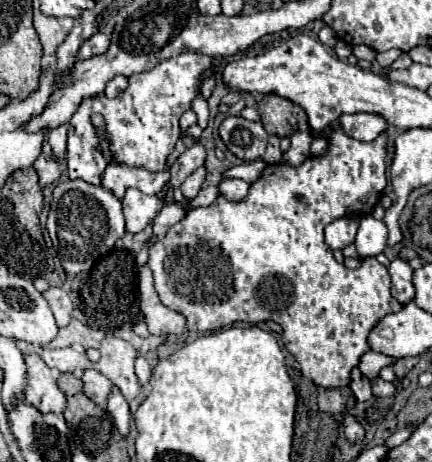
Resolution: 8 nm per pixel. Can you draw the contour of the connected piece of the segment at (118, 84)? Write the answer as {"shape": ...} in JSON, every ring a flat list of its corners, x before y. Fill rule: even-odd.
{"shape":[[116,76,116,78,112,78,112,80,108,82,108,86,106,86,106,96,108,96,108,98,116,98,126,86,128,86,128,78,126,78,126,76]]}

